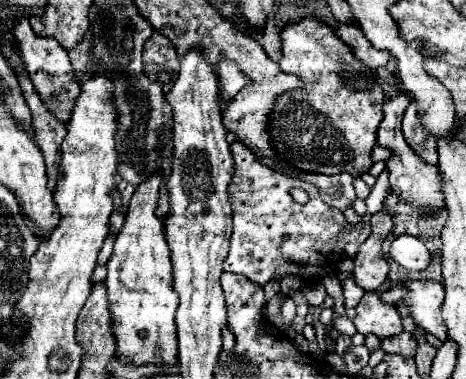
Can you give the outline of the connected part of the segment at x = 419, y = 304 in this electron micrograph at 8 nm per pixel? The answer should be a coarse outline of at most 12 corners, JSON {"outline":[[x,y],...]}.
{"outline":[[408,280],[410,316],[424,332],[444,342],[440,316],[444,286]]}

